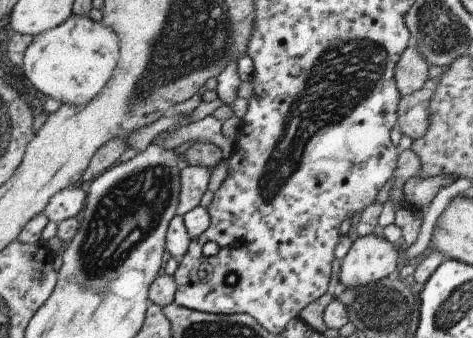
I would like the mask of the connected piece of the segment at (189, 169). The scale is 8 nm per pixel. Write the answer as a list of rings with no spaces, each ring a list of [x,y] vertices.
[[[197,165],[181,166],[177,215],[184,215],[199,204],[199,199],[207,188],[211,171],[212,169]]]

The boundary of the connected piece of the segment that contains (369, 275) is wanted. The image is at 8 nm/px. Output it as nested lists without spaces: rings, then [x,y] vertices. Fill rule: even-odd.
[[[373,233],[357,236],[348,252],[340,259],[338,282],[351,288],[392,277],[398,254],[399,249],[383,237]]]

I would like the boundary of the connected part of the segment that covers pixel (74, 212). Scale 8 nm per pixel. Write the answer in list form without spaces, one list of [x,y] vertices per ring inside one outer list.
[[[67,187],[56,192],[42,210],[48,220],[59,224],[69,217],[77,217],[84,207],[86,194],[79,187]]]

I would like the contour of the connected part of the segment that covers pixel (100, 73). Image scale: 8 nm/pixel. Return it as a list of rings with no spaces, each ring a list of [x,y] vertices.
[[[71,13],[63,22],[31,37],[22,54],[20,70],[39,96],[59,100],[72,107],[85,107],[99,94],[118,59],[119,37],[102,21]]]

